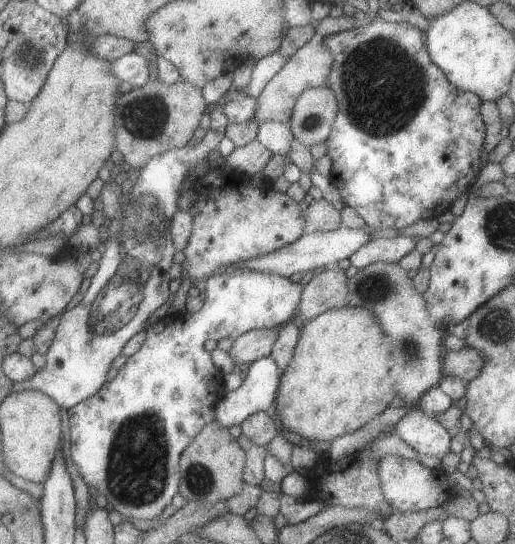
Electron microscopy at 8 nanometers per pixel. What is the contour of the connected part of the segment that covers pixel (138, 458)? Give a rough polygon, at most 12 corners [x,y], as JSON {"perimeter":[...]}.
{"perimeter":[[226,269],[200,311],[67,409],[70,459],[122,520],[157,518],[226,389],[203,347],[297,318],[289,277]]}

